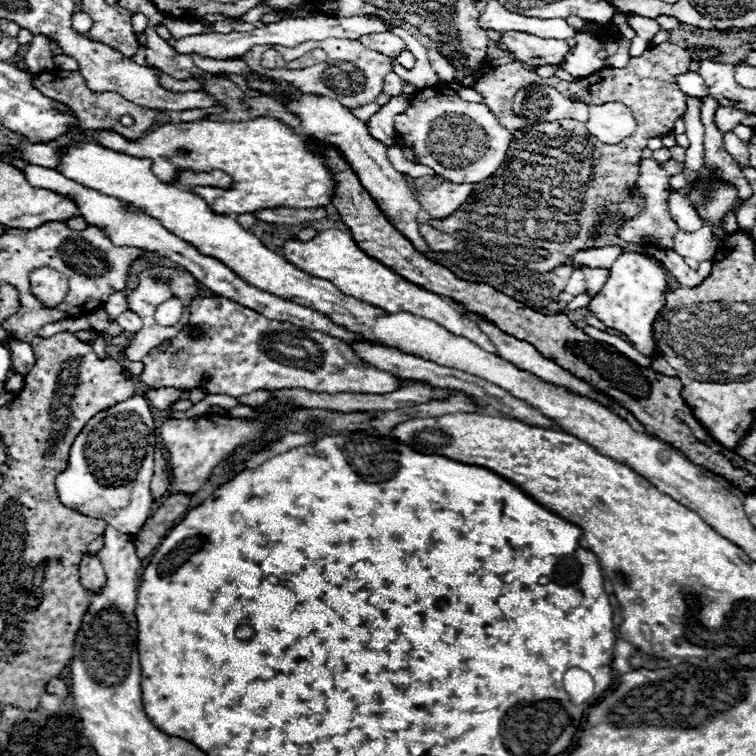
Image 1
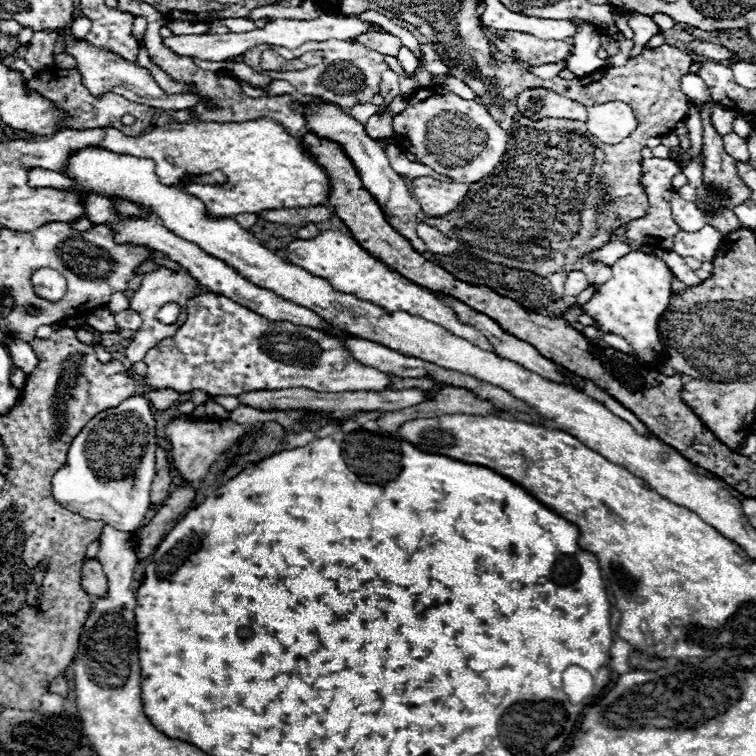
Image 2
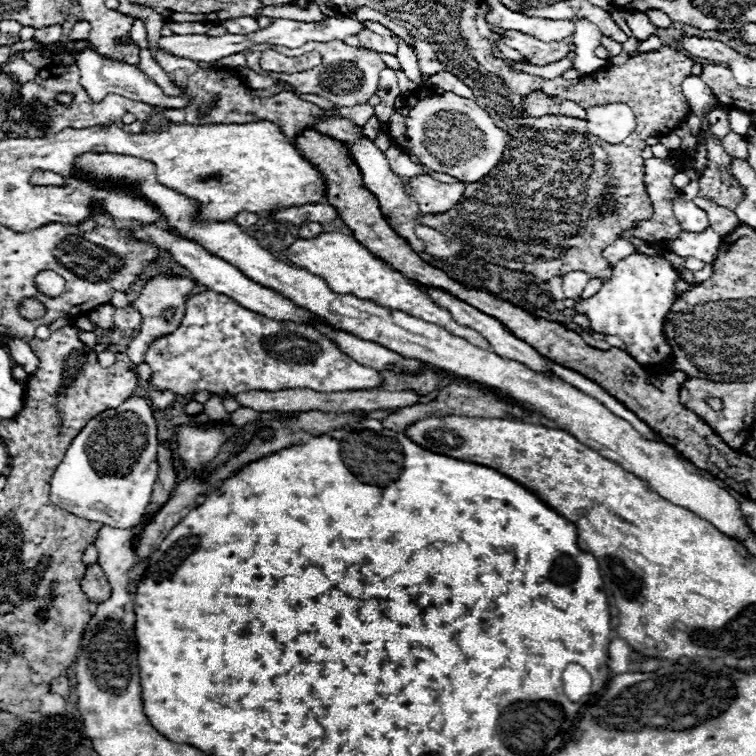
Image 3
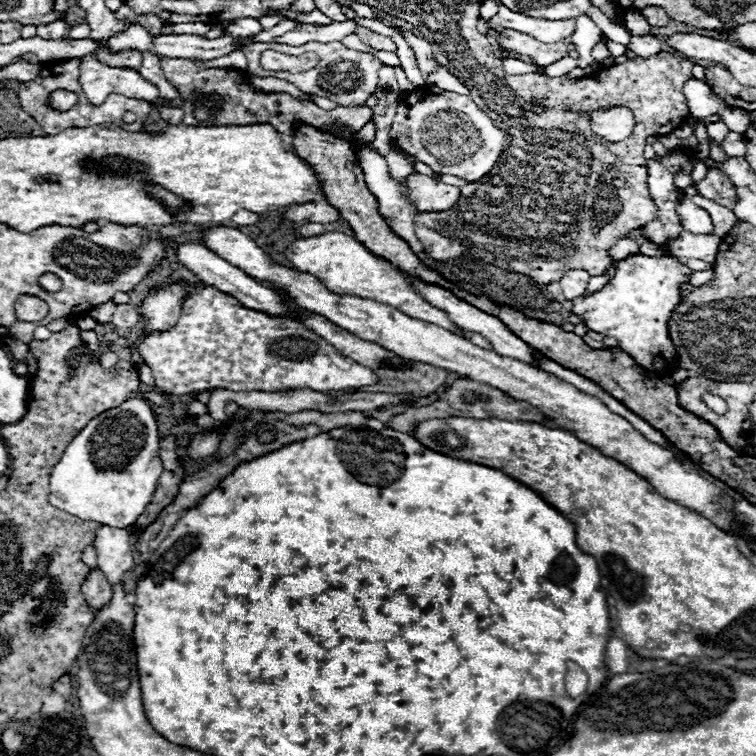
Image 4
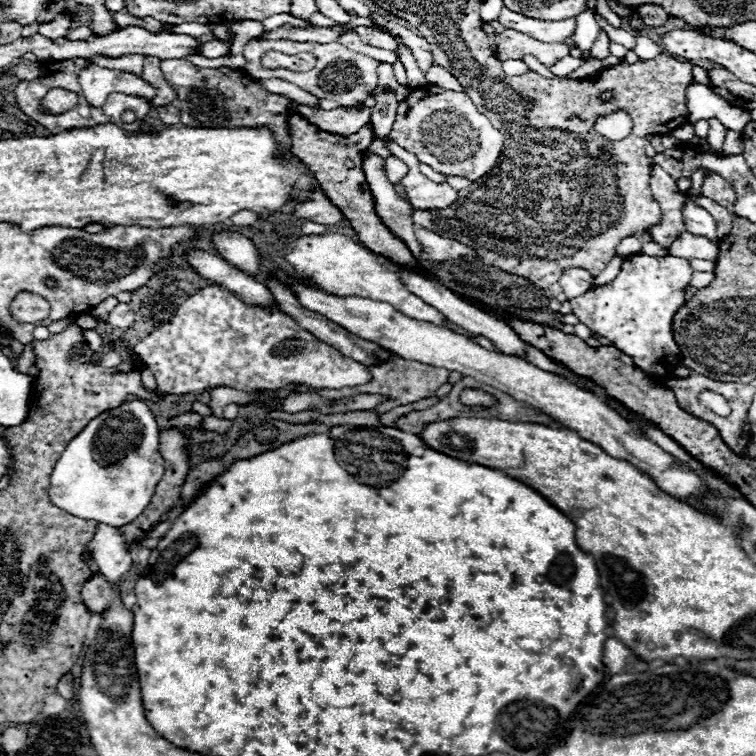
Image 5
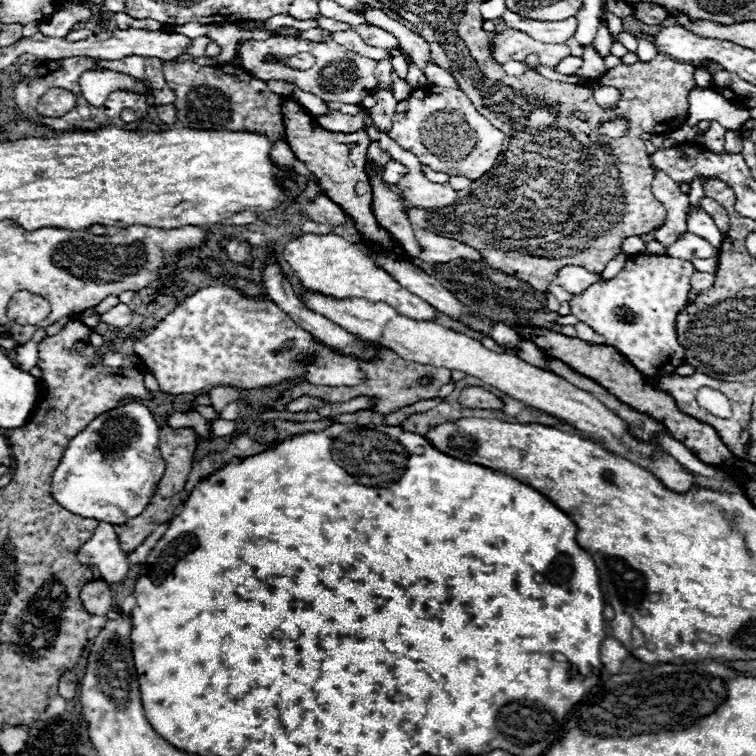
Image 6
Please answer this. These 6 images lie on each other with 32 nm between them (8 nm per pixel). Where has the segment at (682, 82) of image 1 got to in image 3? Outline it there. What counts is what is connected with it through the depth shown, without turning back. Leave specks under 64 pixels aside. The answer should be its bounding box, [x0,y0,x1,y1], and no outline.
[682,76,718,118]

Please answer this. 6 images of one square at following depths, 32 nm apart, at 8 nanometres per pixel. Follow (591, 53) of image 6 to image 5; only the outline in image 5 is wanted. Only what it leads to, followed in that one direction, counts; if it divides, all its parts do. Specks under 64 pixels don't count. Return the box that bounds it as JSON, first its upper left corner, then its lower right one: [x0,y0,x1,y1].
[567,56,604,79]

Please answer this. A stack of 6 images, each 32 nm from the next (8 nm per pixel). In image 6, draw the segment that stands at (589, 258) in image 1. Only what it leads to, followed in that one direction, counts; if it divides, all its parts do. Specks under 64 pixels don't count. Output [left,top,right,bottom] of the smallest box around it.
[622,236,646,254]

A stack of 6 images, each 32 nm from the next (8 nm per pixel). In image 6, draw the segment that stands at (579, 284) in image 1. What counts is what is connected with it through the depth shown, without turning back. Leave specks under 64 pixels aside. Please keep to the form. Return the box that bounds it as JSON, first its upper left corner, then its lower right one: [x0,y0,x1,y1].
[554,266,600,296]

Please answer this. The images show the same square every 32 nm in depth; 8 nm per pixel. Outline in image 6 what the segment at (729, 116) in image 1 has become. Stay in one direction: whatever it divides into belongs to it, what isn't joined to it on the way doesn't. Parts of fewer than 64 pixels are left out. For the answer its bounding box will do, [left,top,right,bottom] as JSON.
[702,122,726,152]

